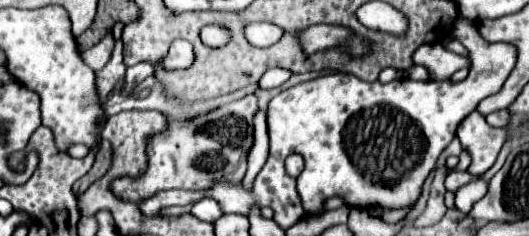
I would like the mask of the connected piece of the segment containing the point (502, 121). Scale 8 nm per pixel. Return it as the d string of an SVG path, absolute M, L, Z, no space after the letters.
M503 109L490 113L485 118L492 127L503 127L509 122L510 116L510 112L507 109Z

